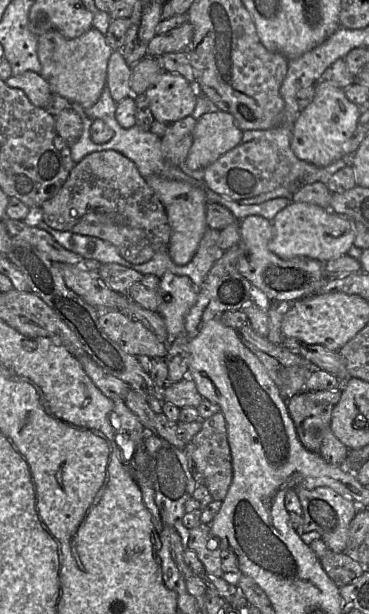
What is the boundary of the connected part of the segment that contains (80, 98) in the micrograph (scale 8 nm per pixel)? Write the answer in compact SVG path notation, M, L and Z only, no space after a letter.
M95 28L74 39L67 39L57 30L50 30L38 37L42 77L53 94L64 97L70 103L78 103L83 109L95 105L107 86L107 67L113 52L105 35Z

